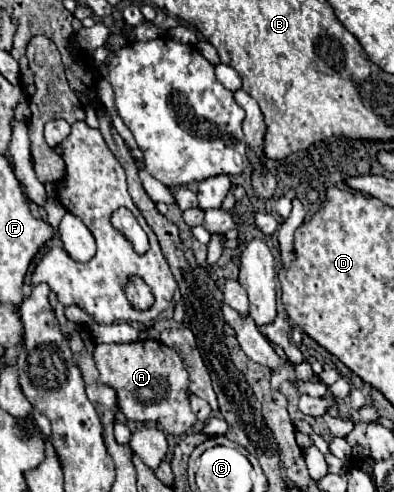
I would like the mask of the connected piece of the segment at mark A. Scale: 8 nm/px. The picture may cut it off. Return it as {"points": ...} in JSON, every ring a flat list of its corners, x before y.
{"points":[[148,338,140,342,130,342,130,344,96,344,94,350,94,362,100,372,100,382,114,388,118,396,118,408,126,416,126,420,132,422,152,422,158,428,162,428,168,434,184,434,196,424,196,416,190,410,188,404,188,374,186,368,182,366,180,356,170,350,168,346]]}

